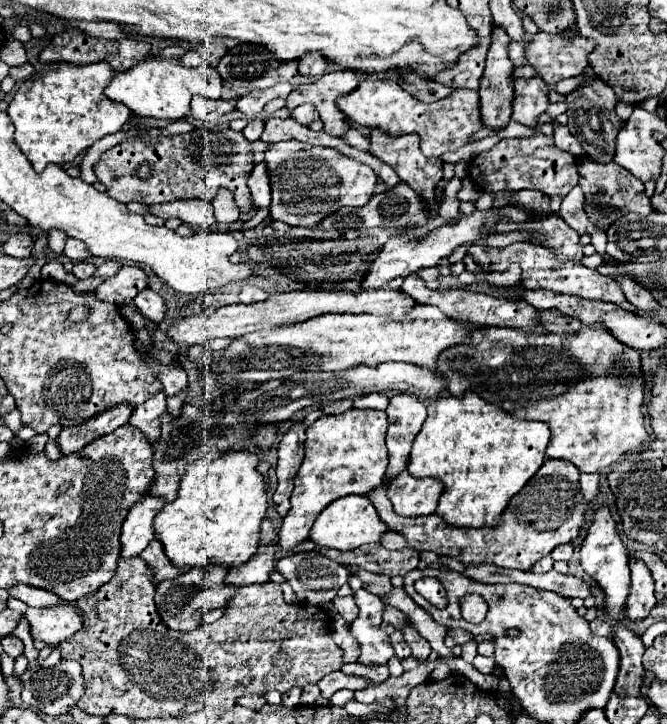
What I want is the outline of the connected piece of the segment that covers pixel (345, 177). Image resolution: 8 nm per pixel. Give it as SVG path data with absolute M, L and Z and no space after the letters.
M269 144L269 150L265 150L265 166L271 182L271 218L281 220L291 226L307 226L315 228L315 220L321 220L341 206L363 206L373 196L373 188L377 182L375 172L345 156L339 154L335 148L325 146L313 146L309 148L301 158L287 158L283 162L275 162L273 158L273 144Z

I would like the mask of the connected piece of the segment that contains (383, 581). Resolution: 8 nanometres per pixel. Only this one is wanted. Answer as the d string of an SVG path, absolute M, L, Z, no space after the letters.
M345 564L347 570L351 570L353 574L357 574L363 582L363 588L369 590L371 594L375 596L387 596L391 592L391 580L385 576L385 574L375 574L375 572L367 572L363 570L361 566L355 566L355 564Z

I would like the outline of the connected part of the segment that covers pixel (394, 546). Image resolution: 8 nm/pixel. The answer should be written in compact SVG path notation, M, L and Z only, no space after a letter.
M389 530L387 534L383 534L381 544L383 544L385 548L389 548L389 550L403 550L403 548L407 546L407 540L403 538L403 534L399 534L399 532L395 532L395 530Z

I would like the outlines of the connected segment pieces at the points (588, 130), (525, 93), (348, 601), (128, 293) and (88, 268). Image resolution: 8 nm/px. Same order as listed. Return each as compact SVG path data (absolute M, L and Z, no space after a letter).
M587 66L581 74L585 78L585 86L565 94L565 104L567 104L567 116L569 116L569 130L581 140L581 146L585 154L593 156L595 162L611 162L613 158L613 142L615 134L621 130L621 122L615 116L615 92L611 86L607 86L595 72L593 66Z
M533 76L515 80L515 100L511 120L525 126L535 126L537 116L545 112L547 106L549 106L547 84L541 78Z
M335 596L333 604L335 604L337 612L345 618L345 622L347 622L347 624L351 624L351 622L357 618L357 614L359 614L357 604L355 604L353 596L347 596L347 598L339 598L339 596Z
M123 266L115 276L107 278L97 290L97 298L113 304L133 300L143 288L147 288L149 276L139 266Z
M77 262L75 268L73 268L73 274L79 278L79 280L85 280L89 278L93 272L95 272L95 264L93 262Z

